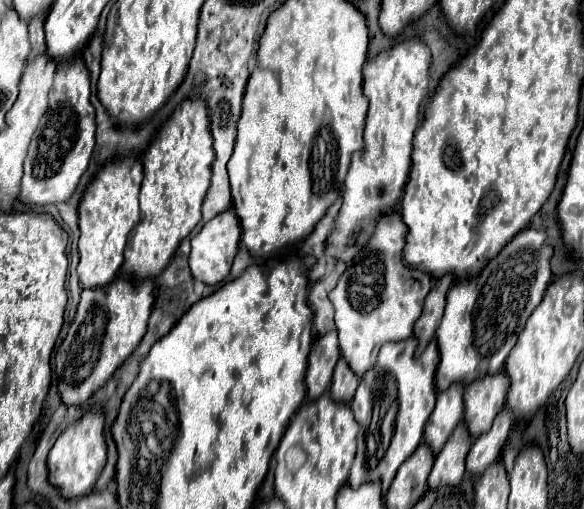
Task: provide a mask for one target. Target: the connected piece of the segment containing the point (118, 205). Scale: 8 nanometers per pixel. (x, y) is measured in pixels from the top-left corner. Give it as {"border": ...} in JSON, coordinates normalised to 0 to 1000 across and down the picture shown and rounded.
{"border":[[[211,310],[183,318],[149,365],[135,401],[135,546],[142,566],[176,566],[190,558],[211,519],[211,487],[221,456],[238,436],[238,369],[245,326],[238,314]]]}

